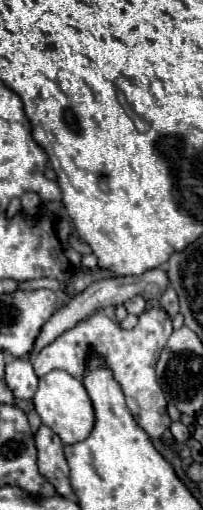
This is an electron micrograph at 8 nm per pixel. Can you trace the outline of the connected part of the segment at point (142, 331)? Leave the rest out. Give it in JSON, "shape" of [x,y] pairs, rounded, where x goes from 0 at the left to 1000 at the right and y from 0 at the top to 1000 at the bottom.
{"shape":[[[744,602],[714,614],[695,614],[685,633],[655,645],[596,645],[586,633],[557,633],[517,614],[488,610],[429,622],[419,629],[389,629],[360,645],[300,653],[261,673],[212,680],[192,692],[153,696],[153,712],[192,739],[232,735],[261,724],[310,724],[399,747],[429,724],[438,696],[498,700],[517,708],[517,720],[557,727],[557,743],[606,763],[626,798],[665,818],[675,833],[744,861],[793,865],[813,845],[833,845],[842,822],[823,814],[813,775],[764,739],[764,712],[842,653],[852,653],[852,629],[793,602]]]}

